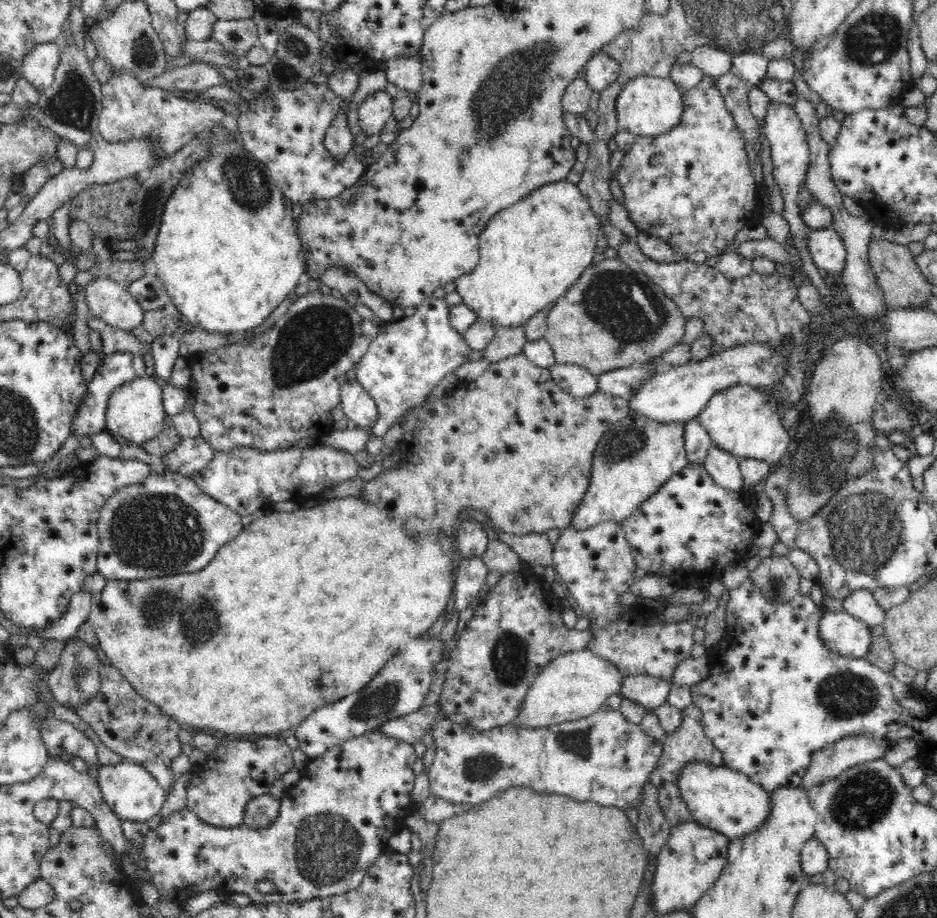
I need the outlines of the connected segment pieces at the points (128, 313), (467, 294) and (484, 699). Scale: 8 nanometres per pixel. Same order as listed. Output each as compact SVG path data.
M104 277L96 278L88 285L85 301L94 317L127 331L142 325L145 310L126 286Z
M564 179L541 185L528 194L528 196L525 196L520 202L500 210L500 212L497 212L490 218L488 224L479 236L480 260L471 273L463 274L454 280L456 291L460 294L460 297L462 297L463 302L476 312L477 318L484 319L498 327L524 325L525 322L528 322L529 318L532 318L534 314L542 310L542 307L548 305L553 306L556 300L562 297L562 294L566 294L566 292L570 290L570 286L580 278L582 270L592 266L596 252L597 230L599 228L597 216L594 214L589 202L576 183L574 184Z
M520 571L504 573L486 600L477 606L475 614L460 632L456 646L450 650L446 678L438 705L452 722L476 730L490 730L510 724L518 718L522 702L540 671L553 659L568 651L587 648L588 632L569 630L560 614L560 598L546 592L534 576L524 577Z

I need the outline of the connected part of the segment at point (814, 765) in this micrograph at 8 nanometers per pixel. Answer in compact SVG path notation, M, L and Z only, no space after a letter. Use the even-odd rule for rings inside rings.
M863 736L840 738L838 742L812 753L810 767L802 777L801 787L807 791L822 782L830 782L859 764L883 758L890 747L890 744L878 744Z

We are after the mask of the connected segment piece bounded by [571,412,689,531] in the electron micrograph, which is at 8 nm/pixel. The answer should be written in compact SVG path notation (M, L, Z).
M635 412L615 422L595 448L588 492L574 512L571 526L582 531L604 522L622 525L673 474L688 466L684 433L684 422L662 424Z

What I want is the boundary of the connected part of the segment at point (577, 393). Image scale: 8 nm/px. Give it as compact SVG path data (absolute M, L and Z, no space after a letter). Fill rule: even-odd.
M554 363L551 378L562 389L576 398L598 392L598 377L576 363Z

